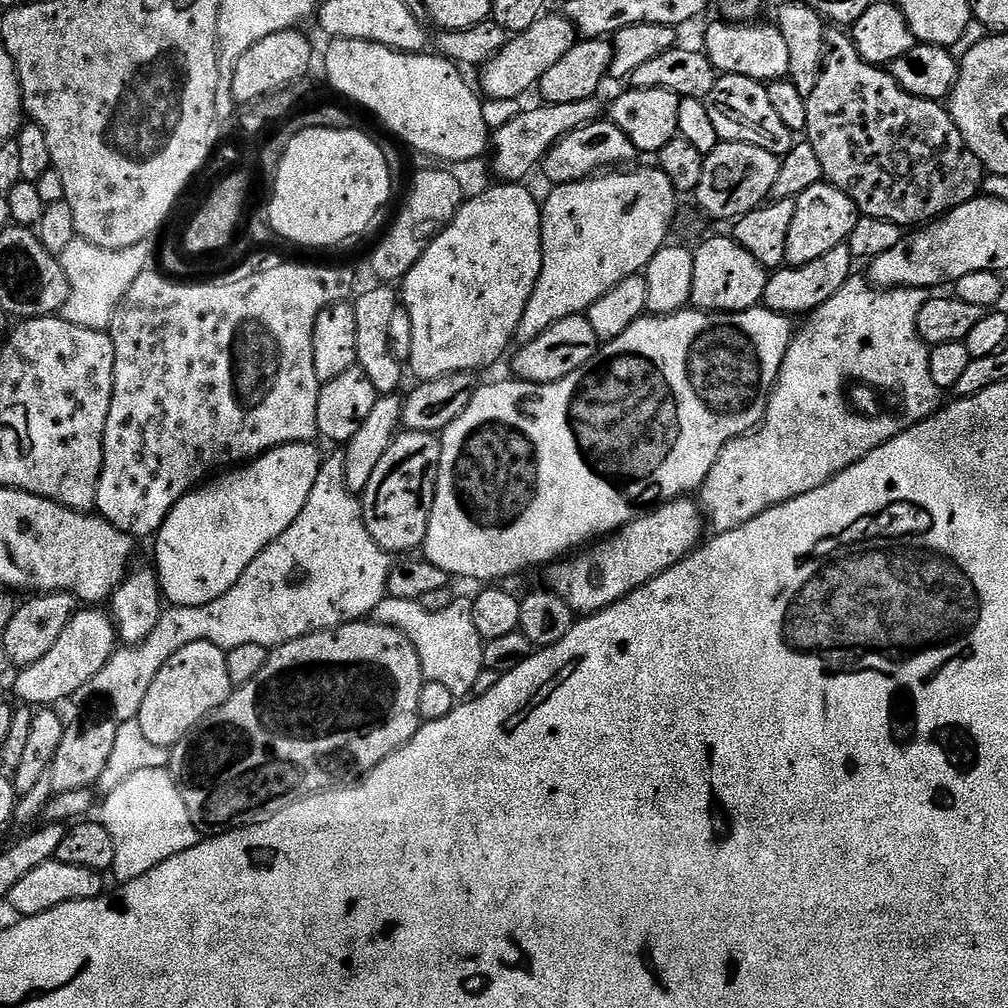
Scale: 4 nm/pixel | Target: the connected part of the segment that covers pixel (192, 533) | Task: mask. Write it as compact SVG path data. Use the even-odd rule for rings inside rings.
M309 442L271 448L255 460L212 478L217 480L209 479L203 486L193 488L172 507L166 522L154 537L154 571L160 581L163 599L169 605L206 606L214 602L214 598L222 598L222 594L226 594L226 590L246 574L246 566L250 566L266 546L273 544L294 523L310 498L310 490L314 490L314 482L318 482L322 455L316 446Z

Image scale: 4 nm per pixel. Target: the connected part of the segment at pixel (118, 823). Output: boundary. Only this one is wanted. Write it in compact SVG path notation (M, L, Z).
M168 768L130 774L118 790L107 793L103 799L98 820L110 838L114 838L114 866L110 872L116 875L117 885L150 874L154 866L162 866L166 858L190 850L202 839L201 833L196 833L198 826L190 818L190 810L186 810L186 802L182 802L182 794Z

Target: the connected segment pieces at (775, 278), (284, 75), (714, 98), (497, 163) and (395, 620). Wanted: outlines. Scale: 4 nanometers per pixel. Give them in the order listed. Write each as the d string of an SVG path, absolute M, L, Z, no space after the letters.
M840 244L830 254L822 254L822 258L814 258L814 262L806 262L806 266L775 269L766 282L766 290L762 301L763 307L783 316L804 318L818 310L822 302L830 302L842 286L846 286L849 276L854 272L854 261L847 244Z
M300 30L279 32L270 34L270 38L262 38L262 42L250 46L250 50L238 58L238 66L234 66L232 71L230 83L237 105L249 104L287 84L297 83L307 74L311 64L312 44Z
M721 75L714 90L710 90L706 103L710 110L710 119L714 121L714 130L718 130L721 141L762 146L762 150L770 150L770 154L781 158L787 156L792 149L794 134L782 123L782 118L778 118L770 103L768 89L761 81Z
M593 98L582 102L566 102L565 104L544 104L540 108L530 107L514 117L506 126L495 129L490 136L490 167L491 175L500 182L524 182L532 171L539 169L544 163L544 155L566 134L601 119L599 99Z
M388 596L378 602L371 619L382 626L397 628L402 634L406 634L406 638L410 638L420 659L425 681L439 682L441 686L447 686L450 694L458 698L472 696L474 682L484 669L485 641L481 640L474 627L471 599L456 598L446 610L434 613L426 610L418 600Z

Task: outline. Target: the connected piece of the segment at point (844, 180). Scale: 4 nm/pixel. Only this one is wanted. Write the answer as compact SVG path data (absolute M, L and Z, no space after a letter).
M832 26L824 33L824 68L820 71L818 86L814 86L814 94L810 94L806 98L808 102L806 106L806 122L808 123L806 142L810 146L814 146L814 154L818 154L818 162L822 162L824 180L833 184L838 190L845 192L856 203L858 210L863 215L890 220L901 228L914 228L933 220L939 220L941 216L948 215L958 206L962 206L973 200L974 197L981 195L986 170L980 165L980 160L974 154L974 150L970 150L970 146L966 146L966 142L962 138L958 126L952 121L947 107L943 103L918 98L914 94L902 90L902 86L898 86L898 82L892 77L891 71L875 64L866 63L858 54L851 35L844 33L843 36L839 31L843 32L839 27Z

